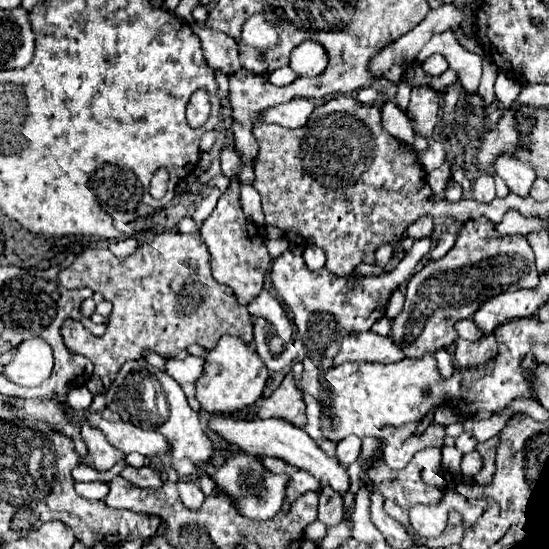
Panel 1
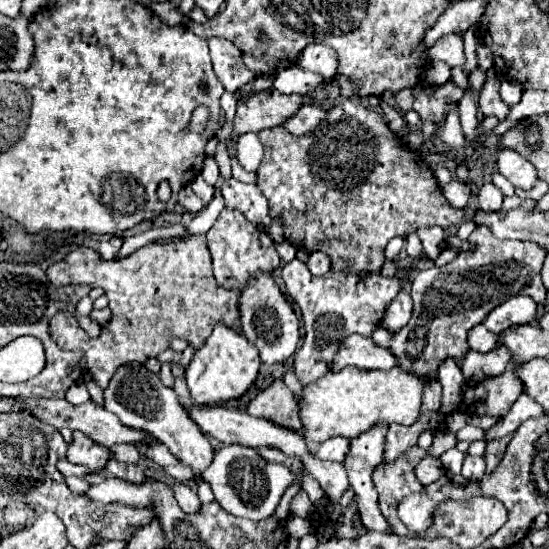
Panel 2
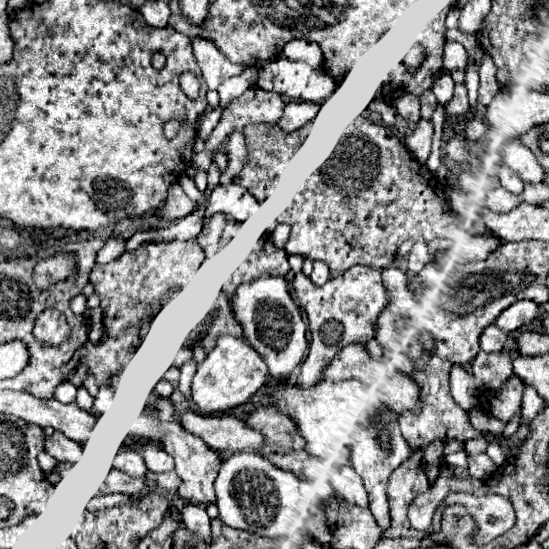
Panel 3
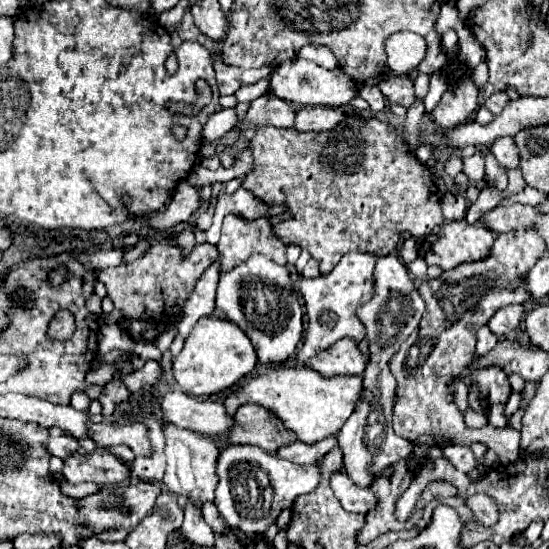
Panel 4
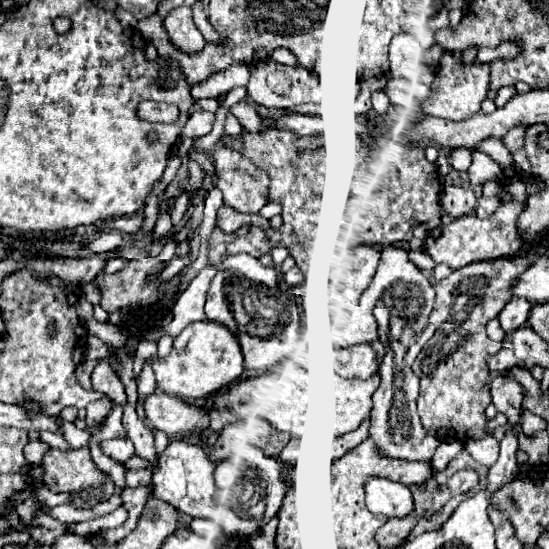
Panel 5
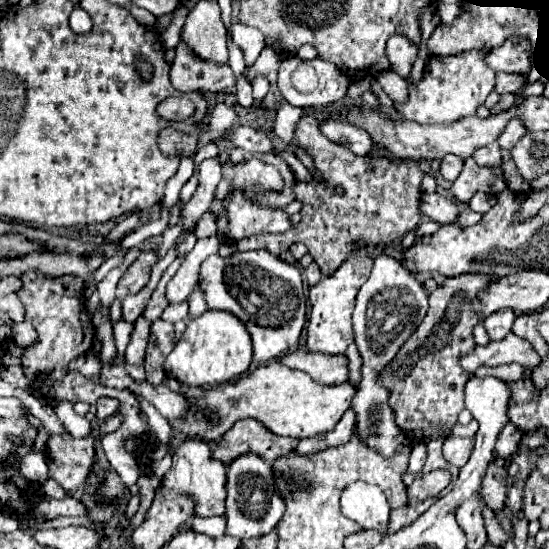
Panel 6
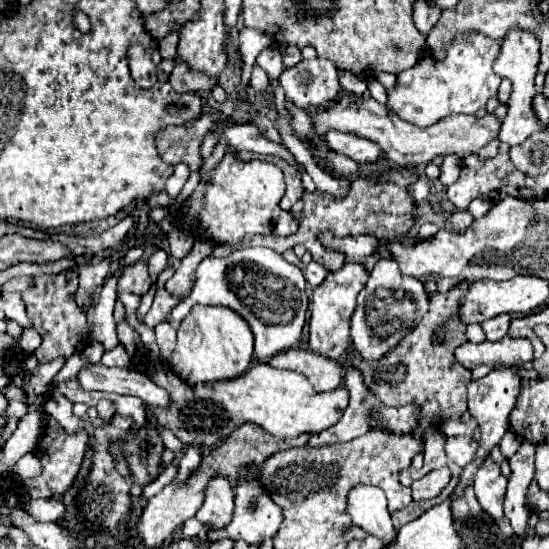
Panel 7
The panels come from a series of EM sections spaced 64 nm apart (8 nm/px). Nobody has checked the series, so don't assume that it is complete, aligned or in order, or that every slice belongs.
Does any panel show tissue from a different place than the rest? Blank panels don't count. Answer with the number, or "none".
none

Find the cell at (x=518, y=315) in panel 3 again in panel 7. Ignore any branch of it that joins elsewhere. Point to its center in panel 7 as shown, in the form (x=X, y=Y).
(x=497, y=328)

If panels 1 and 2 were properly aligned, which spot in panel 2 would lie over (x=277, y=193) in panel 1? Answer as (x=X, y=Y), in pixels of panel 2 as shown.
(x=283, y=197)

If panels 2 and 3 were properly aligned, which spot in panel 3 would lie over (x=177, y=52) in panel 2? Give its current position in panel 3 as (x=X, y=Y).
(x=162, y=48)

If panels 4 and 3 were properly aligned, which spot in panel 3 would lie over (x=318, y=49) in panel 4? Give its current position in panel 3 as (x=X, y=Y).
(x=301, y=43)

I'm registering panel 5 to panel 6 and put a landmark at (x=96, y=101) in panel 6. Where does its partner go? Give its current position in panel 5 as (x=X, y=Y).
(x=76, y=104)

